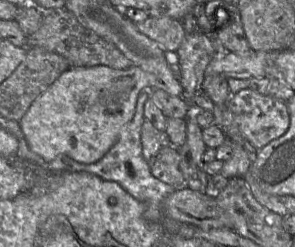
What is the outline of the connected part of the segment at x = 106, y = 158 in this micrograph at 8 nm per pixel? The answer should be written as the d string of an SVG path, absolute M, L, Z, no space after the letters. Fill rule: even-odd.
M141 92L138 96L135 113L130 122L128 122L120 131L118 140L111 147L111 149L103 156L102 159L93 164L79 163L66 155L57 156L54 161L46 162L39 155L30 150L23 135L19 141L17 156L35 162L44 169L50 172L88 172L100 177L106 181L113 181L118 183L127 193L129 193L136 200L141 202L145 208L145 218L152 222L161 222L163 225L163 207L162 202L168 195L173 193L176 189L152 175L148 162L144 159L142 154L141 144L141 127L144 122L144 105L149 97L149 92Z

